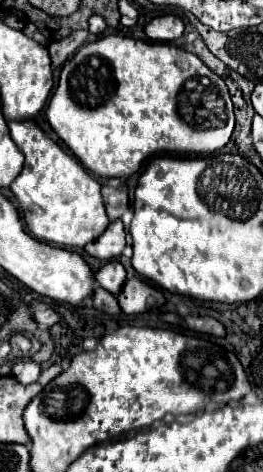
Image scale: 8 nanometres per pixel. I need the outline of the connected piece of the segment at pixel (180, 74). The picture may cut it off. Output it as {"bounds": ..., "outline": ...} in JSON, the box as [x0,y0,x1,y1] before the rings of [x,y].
{"bounds":[47,35,235,177],"outline":[[[107,35],[83,45],[61,69],[59,85],[47,105],[47,121],[73,155],[99,177],[131,177],[155,153],[211,155],[227,145],[235,127],[225,81],[197,55],[171,43]]]}

